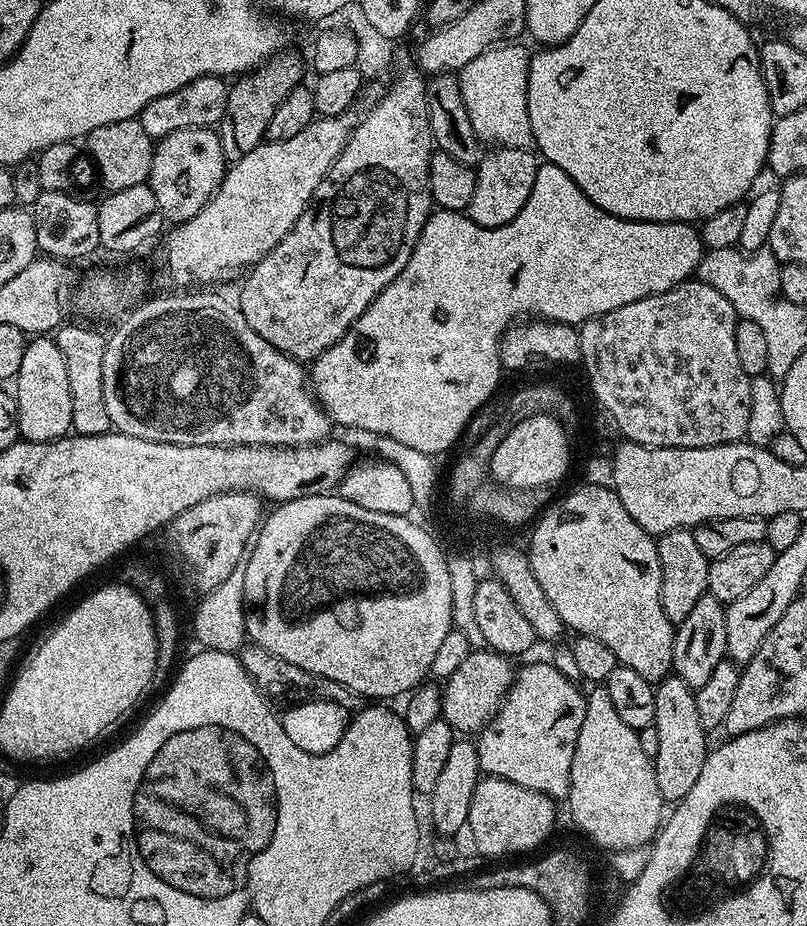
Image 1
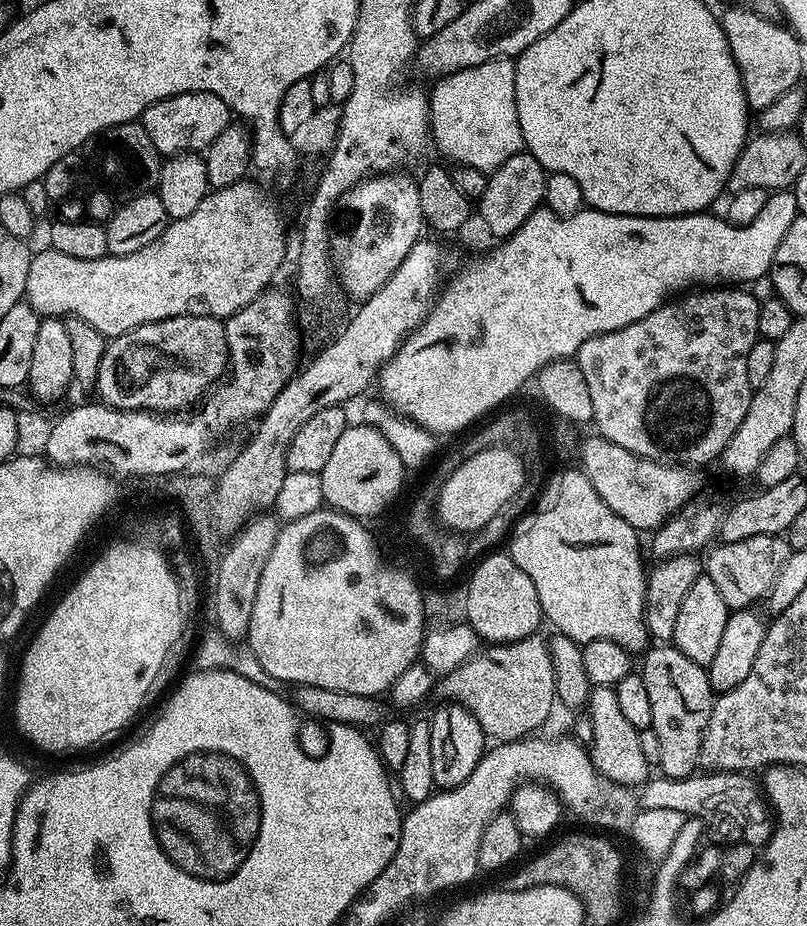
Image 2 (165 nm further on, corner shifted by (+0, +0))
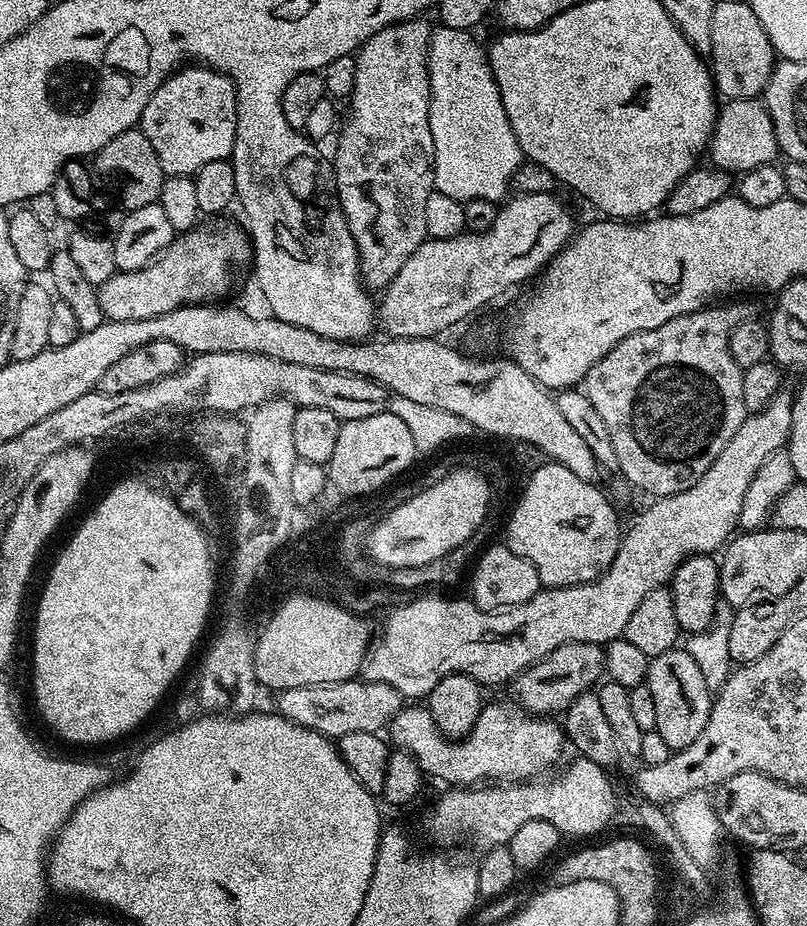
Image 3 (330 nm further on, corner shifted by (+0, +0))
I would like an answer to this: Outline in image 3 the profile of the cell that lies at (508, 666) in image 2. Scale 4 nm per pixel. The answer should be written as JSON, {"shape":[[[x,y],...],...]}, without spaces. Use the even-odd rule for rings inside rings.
{"shape":[[[588,642],[564,643],[546,659],[518,675],[512,687],[516,692],[517,703],[525,711],[532,715],[554,716],[563,713],[574,698],[591,691],[604,673],[604,648],[601,645]]]}

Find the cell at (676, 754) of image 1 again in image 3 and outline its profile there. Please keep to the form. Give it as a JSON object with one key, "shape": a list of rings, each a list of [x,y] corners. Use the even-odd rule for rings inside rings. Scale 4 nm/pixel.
{"shape":[[[680,646],[666,650],[666,654],[651,657],[646,683],[658,713],[655,732],[662,734],[666,746],[674,750],[690,746],[690,742],[694,742],[694,738],[698,738],[706,727],[714,699],[713,689],[706,686],[706,678],[702,678],[702,670],[698,670],[694,658],[690,658],[687,650]]]}

